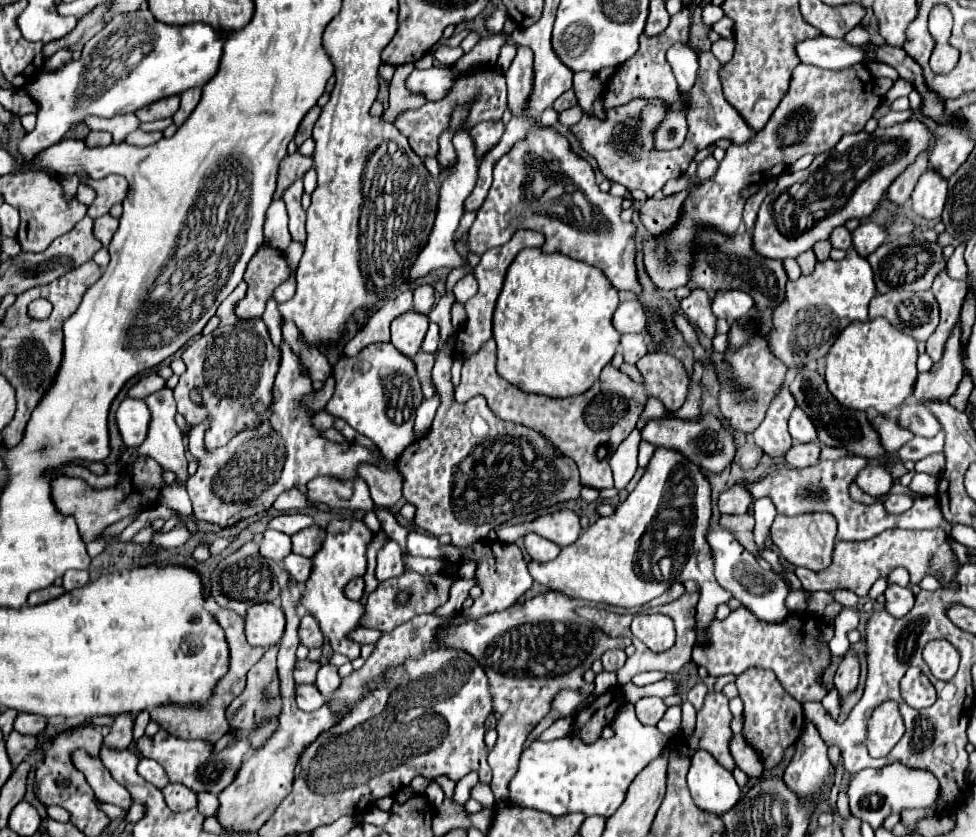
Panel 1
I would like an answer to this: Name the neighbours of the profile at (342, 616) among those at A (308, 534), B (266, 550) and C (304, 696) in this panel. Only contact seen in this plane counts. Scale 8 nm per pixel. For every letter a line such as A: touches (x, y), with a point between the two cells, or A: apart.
A: touches (319, 544)
B: apart
C: apart

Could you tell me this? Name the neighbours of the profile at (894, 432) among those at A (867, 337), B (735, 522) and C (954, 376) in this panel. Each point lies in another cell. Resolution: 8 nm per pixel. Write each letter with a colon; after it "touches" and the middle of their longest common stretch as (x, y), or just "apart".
A: touches (882, 414)
B: apart
C: apart

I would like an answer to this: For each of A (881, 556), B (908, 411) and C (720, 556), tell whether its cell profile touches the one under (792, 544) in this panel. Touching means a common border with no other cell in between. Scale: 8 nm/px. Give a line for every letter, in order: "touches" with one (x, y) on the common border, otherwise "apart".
A: touches (823, 570)
B: apart
C: apart

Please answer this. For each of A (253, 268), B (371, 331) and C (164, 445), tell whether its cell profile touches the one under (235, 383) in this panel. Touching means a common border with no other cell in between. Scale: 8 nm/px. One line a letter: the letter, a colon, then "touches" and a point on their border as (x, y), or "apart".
A: touches (242, 299)
B: apart
C: touches (174, 401)

